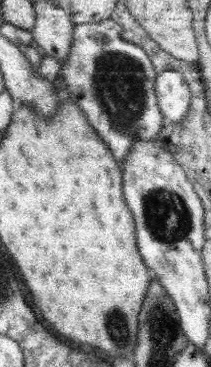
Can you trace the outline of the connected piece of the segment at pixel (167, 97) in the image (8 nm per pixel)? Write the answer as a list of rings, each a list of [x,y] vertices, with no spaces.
[[[174,70],[159,71],[153,88],[160,113],[171,122],[180,121],[188,111],[191,96],[182,75]]]

